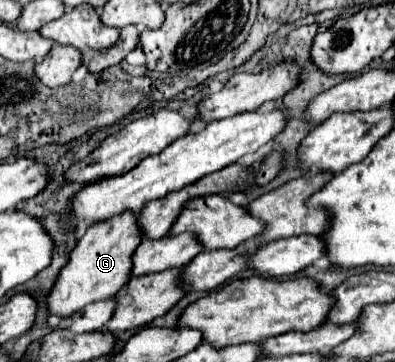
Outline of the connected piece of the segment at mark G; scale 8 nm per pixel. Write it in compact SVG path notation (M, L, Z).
M125 210L119 216L89 226L87 232L79 238L79 244L71 252L67 266L61 270L57 284L49 294L49 312L59 318L65 318L75 312L81 312L91 302L105 300L123 290L131 280L131 256L141 240L143 236L137 222L137 214L133 214L131 210Z

